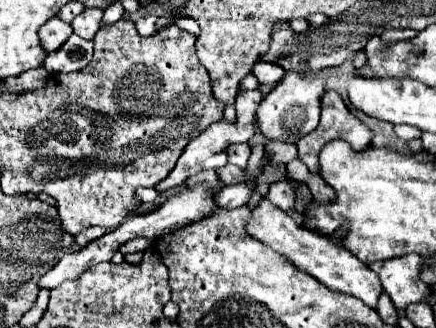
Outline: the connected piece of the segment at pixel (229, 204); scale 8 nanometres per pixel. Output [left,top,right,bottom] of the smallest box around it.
[216,182,252,210]

